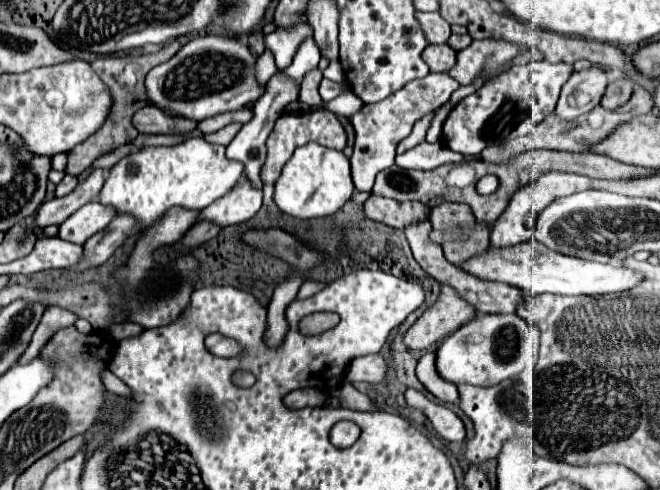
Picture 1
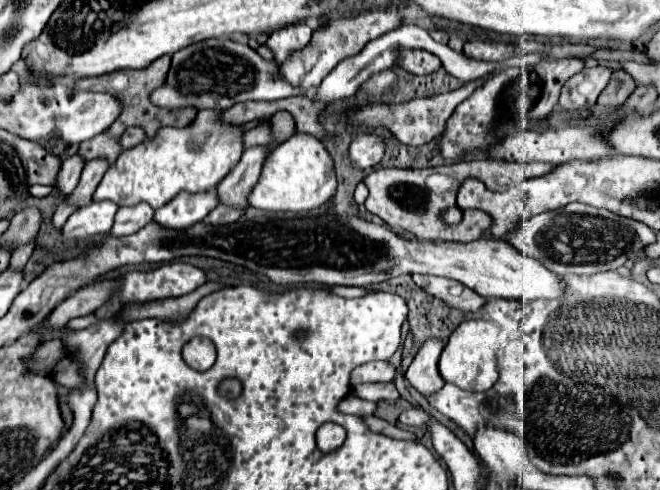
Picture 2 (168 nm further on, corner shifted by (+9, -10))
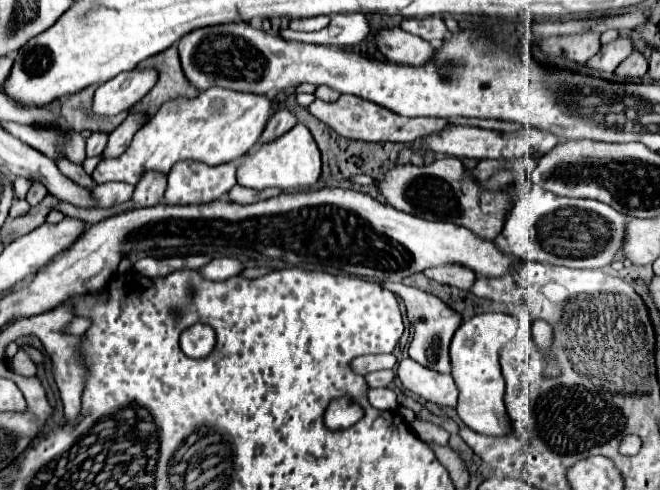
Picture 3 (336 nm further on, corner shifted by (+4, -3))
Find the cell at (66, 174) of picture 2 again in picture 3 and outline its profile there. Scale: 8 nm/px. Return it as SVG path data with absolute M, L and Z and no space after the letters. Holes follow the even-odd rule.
M93 133L93 135L87 139L87 157L97 157L97 155L101 155L105 143L107 143L107 135L105 135L105 133Z

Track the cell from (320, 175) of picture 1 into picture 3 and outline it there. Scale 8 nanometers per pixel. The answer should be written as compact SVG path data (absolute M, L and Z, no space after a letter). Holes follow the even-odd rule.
M295 125L289 133L279 137L277 141L271 141L253 153L247 153L243 157L241 167L237 169L237 183L251 189L269 189L277 187L281 191L293 191L293 189L307 189L313 187L321 177L321 153L315 145L315 139L311 137L309 129L305 125Z

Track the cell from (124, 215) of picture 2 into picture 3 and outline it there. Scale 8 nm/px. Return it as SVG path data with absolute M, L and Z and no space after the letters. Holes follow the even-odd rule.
M145 173L143 181L139 181L131 197L131 201L135 203L135 209L157 205L165 193L165 187L167 187L165 177L155 177L155 173Z

